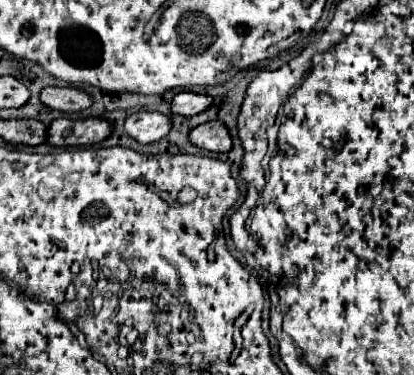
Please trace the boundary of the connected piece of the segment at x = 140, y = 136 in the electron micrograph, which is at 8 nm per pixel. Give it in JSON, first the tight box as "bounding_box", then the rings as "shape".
{"bounding_box":[123,111,171,145],"shape":[[[139,111],[139,113],[133,113],[125,119],[123,129],[127,131],[129,137],[133,137],[135,141],[147,145],[147,143],[155,143],[155,141],[163,139],[169,133],[171,123],[161,113]]]}

